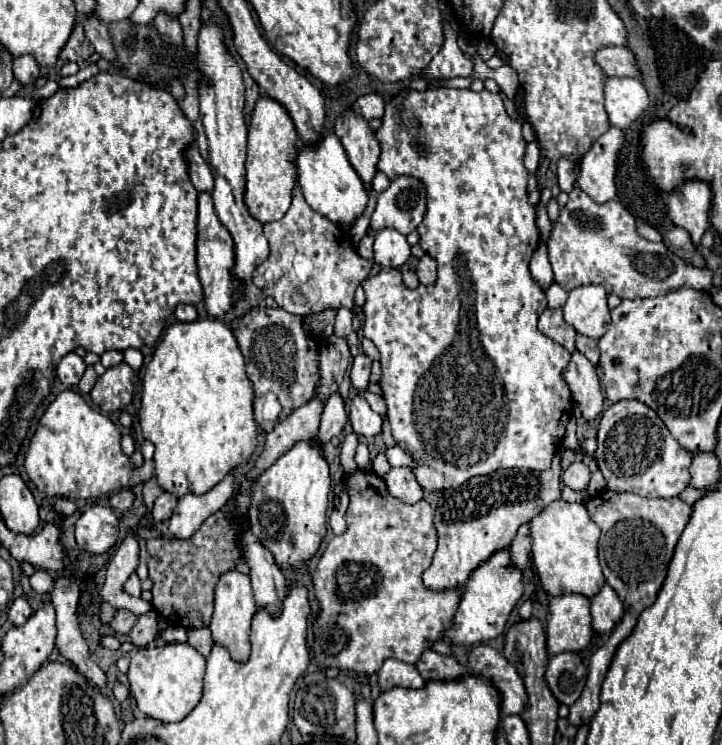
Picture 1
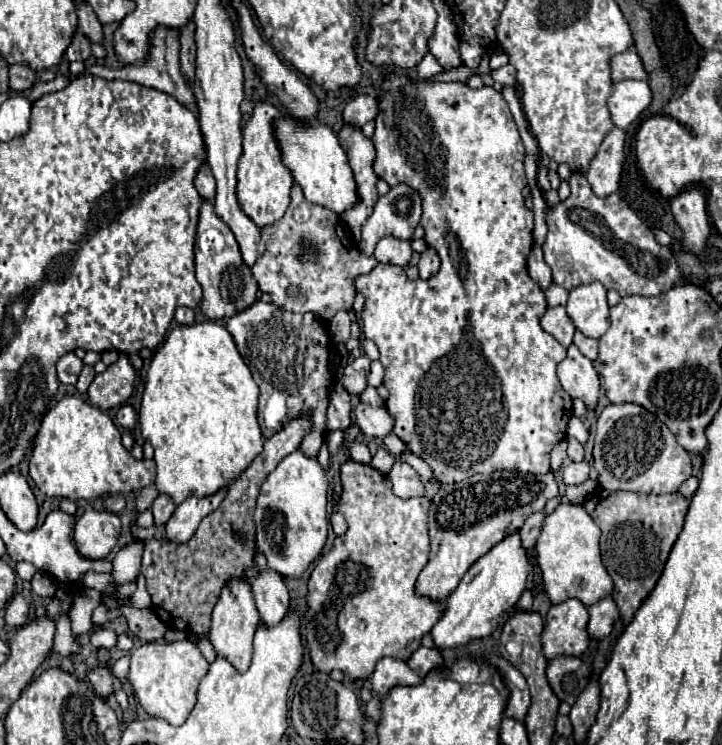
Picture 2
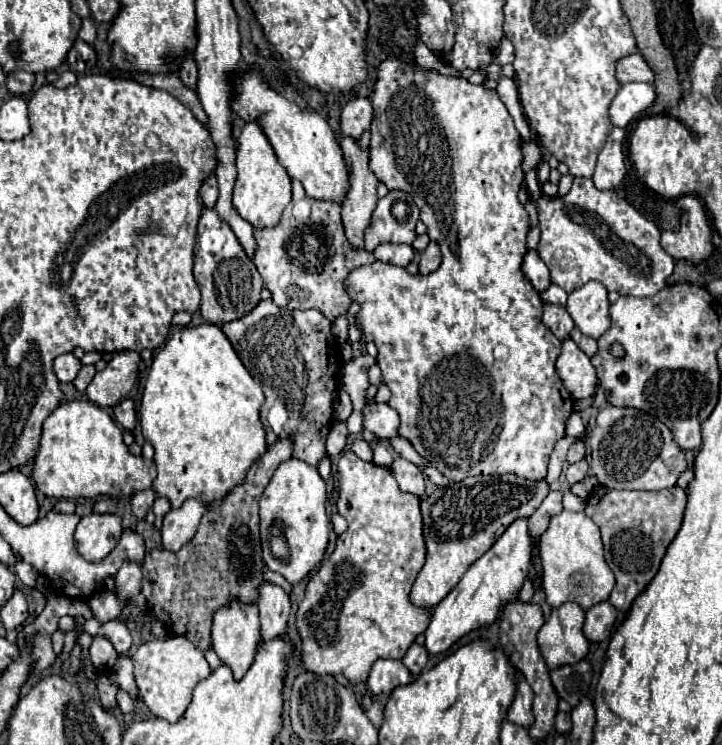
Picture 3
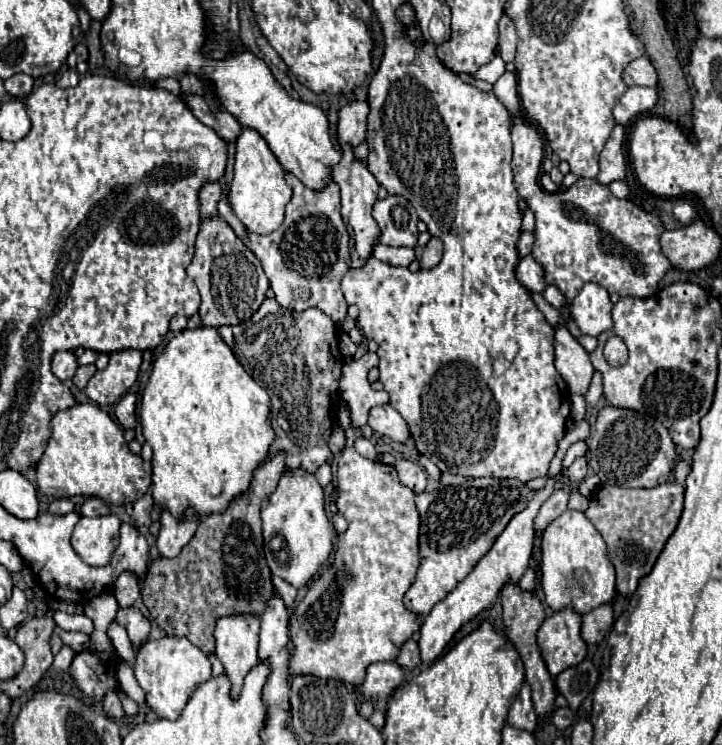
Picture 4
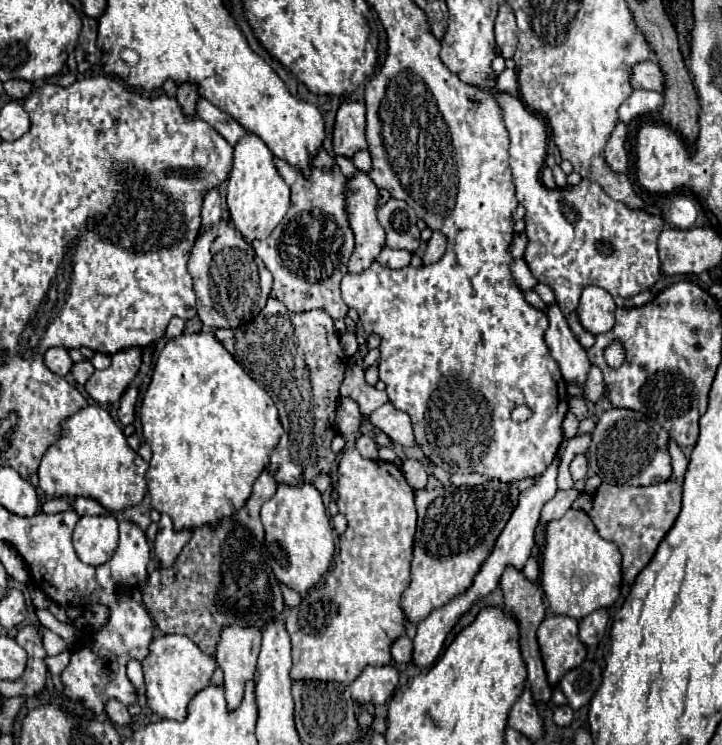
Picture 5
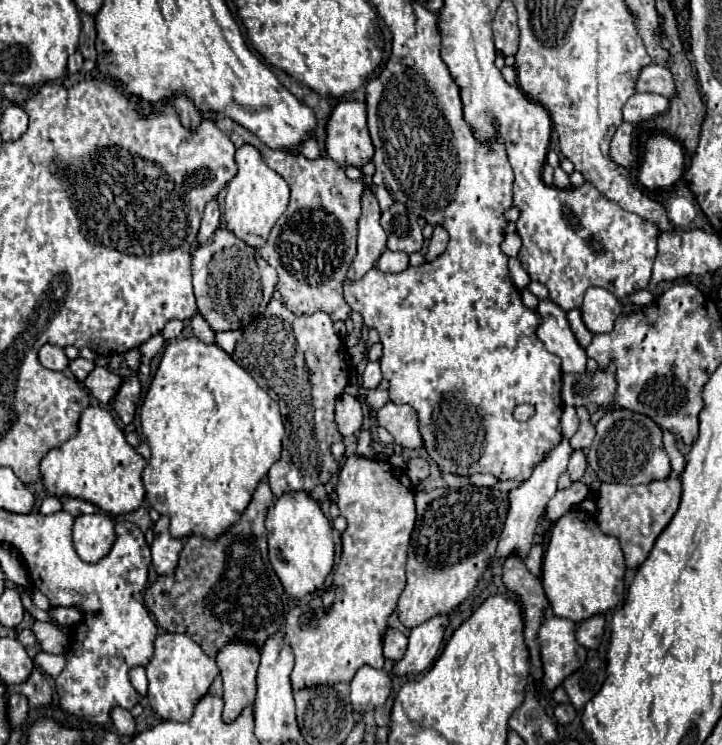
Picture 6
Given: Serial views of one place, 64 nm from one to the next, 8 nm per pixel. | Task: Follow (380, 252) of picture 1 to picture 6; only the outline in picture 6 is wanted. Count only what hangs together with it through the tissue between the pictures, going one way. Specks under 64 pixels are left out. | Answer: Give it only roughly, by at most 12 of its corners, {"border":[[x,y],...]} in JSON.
{"border":[[384,250],[376,266],[382,272],[404,272],[408,254]]}

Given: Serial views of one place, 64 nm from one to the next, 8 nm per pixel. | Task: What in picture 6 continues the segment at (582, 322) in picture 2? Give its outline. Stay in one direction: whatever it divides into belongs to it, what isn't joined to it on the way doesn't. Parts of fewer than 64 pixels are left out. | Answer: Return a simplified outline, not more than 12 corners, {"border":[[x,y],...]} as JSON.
{"border":[[588,288],[582,318],[592,334],[612,332],[620,300]]}

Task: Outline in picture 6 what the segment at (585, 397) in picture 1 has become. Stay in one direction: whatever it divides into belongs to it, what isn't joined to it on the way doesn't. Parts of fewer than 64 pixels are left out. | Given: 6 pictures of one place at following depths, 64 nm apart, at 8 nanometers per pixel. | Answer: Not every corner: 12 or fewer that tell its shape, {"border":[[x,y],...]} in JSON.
{"border":[[552,300],[536,306],[536,336],[560,356],[562,372],[584,372],[566,312]]}

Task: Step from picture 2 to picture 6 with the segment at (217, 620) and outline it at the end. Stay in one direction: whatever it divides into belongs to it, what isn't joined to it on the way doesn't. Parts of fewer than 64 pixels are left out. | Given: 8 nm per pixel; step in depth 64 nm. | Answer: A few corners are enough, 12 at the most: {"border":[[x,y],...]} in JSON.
{"border":[[232,640],[218,652],[222,720],[254,706],[260,652]]}

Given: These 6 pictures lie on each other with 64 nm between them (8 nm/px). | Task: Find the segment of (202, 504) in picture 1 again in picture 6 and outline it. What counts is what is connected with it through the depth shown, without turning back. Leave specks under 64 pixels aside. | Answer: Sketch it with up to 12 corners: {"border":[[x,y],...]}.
{"border":[[166,516],[154,524],[152,566],[156,574],[172,576],[182,540],[168,532]]}

